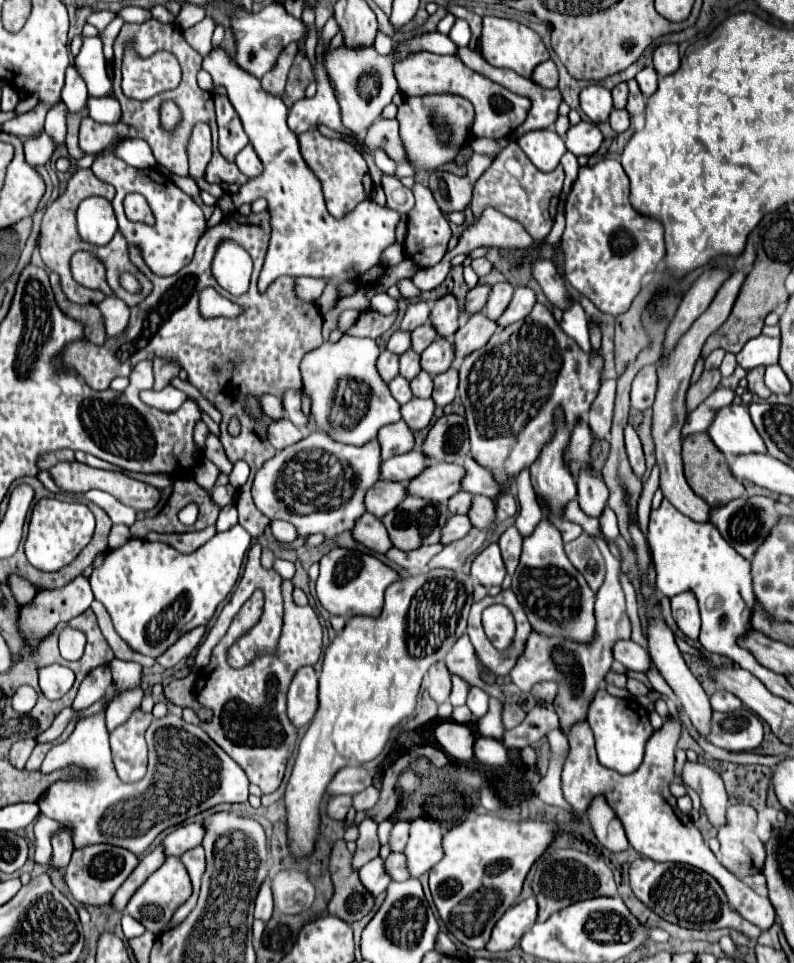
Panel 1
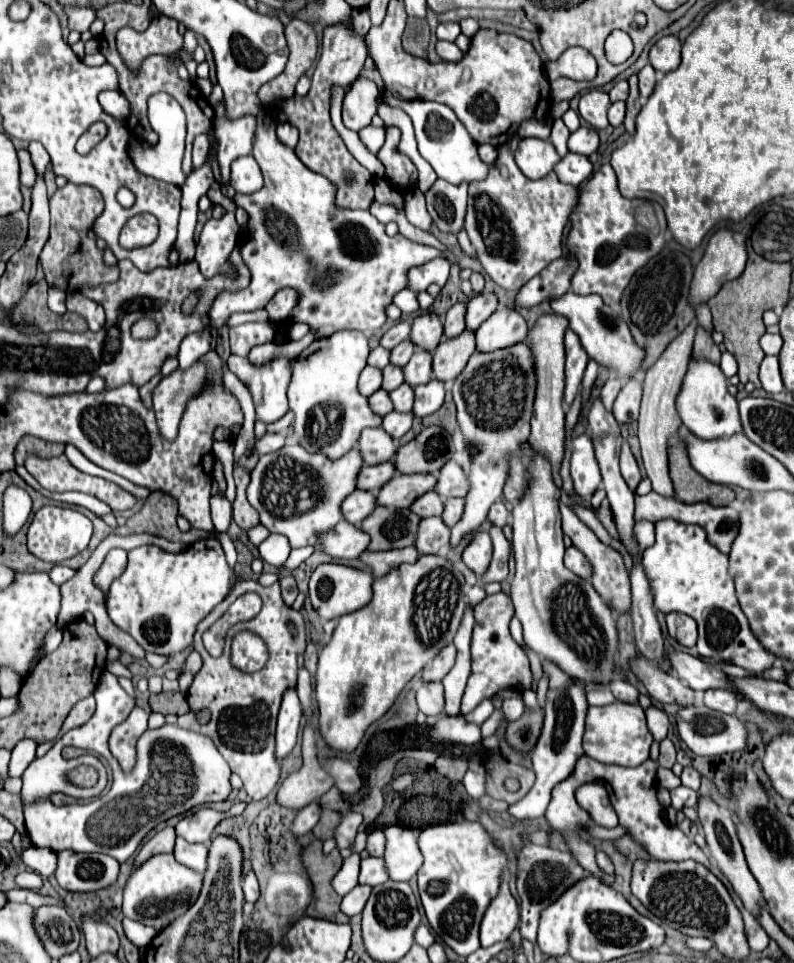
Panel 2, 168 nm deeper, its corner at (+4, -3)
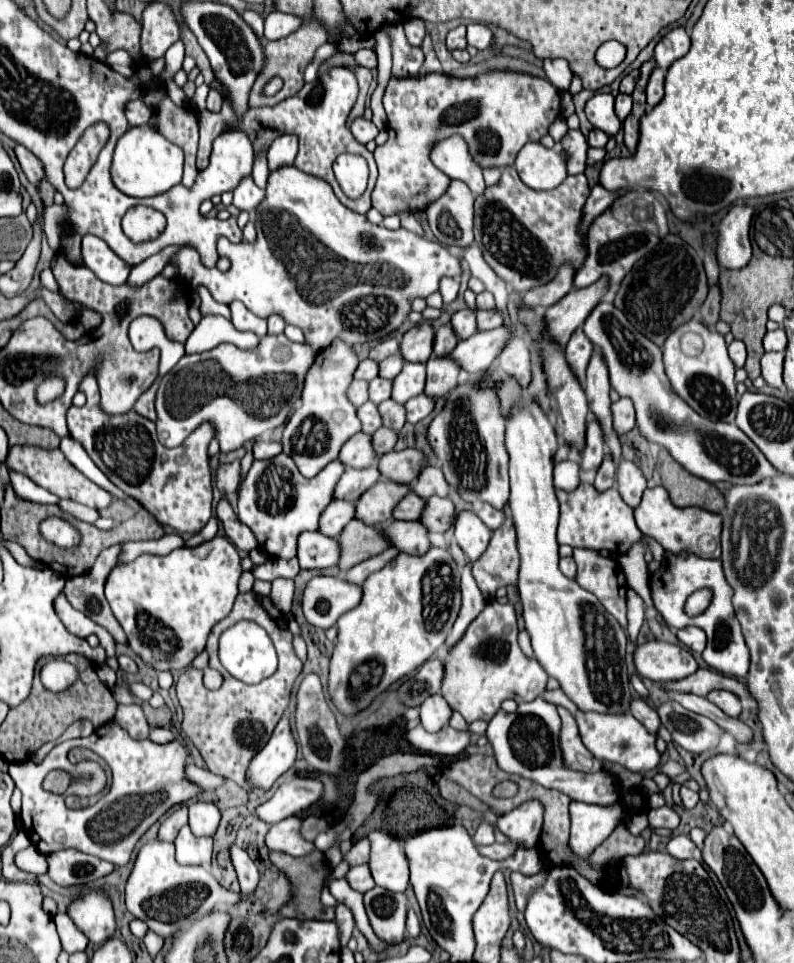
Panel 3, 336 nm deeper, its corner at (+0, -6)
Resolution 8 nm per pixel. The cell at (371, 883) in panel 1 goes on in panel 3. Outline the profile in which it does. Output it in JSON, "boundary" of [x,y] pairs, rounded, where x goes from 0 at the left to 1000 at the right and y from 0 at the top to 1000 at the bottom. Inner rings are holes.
{"boundary":[[[426,940],[423,942],[423,961],[428,967],[428,979],[431,983],[438,979],[438,975],[443,973],[443,965],[446,965],[446,952],[441,948],[441,944],[436,940]]]}

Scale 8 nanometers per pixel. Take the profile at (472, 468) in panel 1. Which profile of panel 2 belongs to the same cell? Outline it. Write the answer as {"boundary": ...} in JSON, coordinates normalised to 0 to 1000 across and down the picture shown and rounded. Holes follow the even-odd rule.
{"boundary":[[[567,478],[564,482],[557,484],[557,490],[552,490],[552,503],[547,507],[557,517],[569,517],[569,515],[587,515],[587,511],[592,509],[589,496],[584,486]]]}

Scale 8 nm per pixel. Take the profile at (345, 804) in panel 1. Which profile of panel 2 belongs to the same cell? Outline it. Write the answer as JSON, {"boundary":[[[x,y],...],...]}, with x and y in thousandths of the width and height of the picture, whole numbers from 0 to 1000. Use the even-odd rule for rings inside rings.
{"boundary":[[[401,833],[388,835],[385,839],[380,839],[380,841],[375,843],[375,847],[373,847],[370,856],[368,856],[368,864],[370,864],[373,868],[383,868],[385,864],[390,864],[390,862],[401,856],[403,845],[406,845],[406,839],[403,839]]]}

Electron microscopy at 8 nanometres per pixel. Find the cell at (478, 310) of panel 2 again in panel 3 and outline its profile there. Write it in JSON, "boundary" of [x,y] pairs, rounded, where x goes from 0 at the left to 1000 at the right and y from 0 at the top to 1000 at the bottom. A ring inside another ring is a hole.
{"boundary":[[[592,321],[574,323],[567,329],[567,340],[572,342],[572,348],[577,352],[589,352],[592,348],[599,346],[599,327]]]}

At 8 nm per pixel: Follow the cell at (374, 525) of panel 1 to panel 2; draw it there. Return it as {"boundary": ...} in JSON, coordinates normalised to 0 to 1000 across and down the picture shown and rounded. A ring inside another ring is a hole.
{"boundary":[[[431,540],[416,552],[406,555],[403,561],[403,569],[421,579],[451,579],[461,573],[461,565],[466,565],[466,557],[438,540]]]}

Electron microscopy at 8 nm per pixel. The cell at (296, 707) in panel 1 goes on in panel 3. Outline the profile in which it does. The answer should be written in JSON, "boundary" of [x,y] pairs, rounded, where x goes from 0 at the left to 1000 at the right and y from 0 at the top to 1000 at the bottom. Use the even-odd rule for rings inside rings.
{"boundary":[[[355,745],[348,753],[343,765],[338,767],[335,776],[320,784],[315,796],[310,801],[310,811],[315,813],[317,821],[335,821],[340,819],[348,809],[360,803],[373,788],[373,769],[365,759],[363,745]]]}

